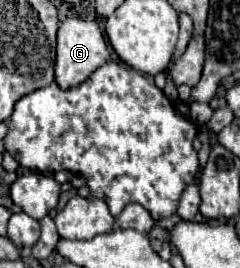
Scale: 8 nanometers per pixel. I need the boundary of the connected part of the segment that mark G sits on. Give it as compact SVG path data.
M70 17L64 23L60 23L60 27L58 27L58 57L56 57L56 83L62 89L70 89L70 87L84 83L108 59L110 59L108 45L104 41L104 35L102 35L98 23L76 19L76 17Z

